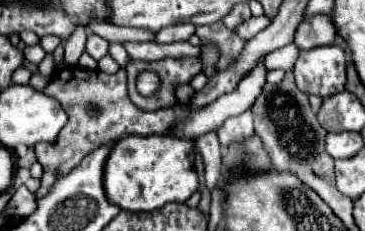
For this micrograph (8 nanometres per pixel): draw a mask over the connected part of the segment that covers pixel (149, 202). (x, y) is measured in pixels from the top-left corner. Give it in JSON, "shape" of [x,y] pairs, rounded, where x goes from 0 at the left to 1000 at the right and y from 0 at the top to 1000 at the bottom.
{"shape":[[[468,584],[332,593],[288,714],[288,818],[304,879],[342,913],[425,913],[452,879],[501,879],[545,810],[529,610]]]}

